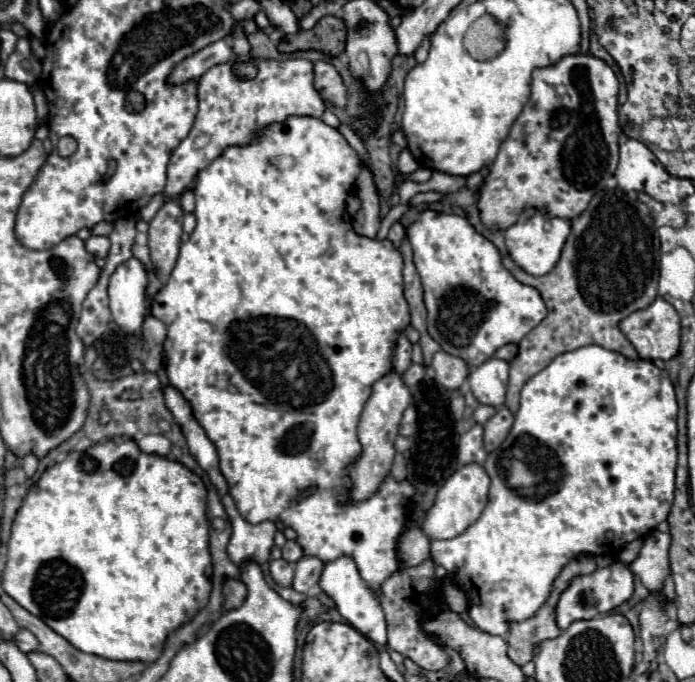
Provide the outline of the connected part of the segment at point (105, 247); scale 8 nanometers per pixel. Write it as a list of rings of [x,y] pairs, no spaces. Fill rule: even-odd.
[[[90,236],[86,240],[86,250],[98,258],[106,258],[110,250],[110,240],[106,236]]]

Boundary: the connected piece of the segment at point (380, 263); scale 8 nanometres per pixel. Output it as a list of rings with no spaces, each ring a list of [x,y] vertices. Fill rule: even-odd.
[[[294,116],[286,118],[286,122],[270,126],[266,134],[262,134],[262,142],[256,142],[254,146],[230,146],[226,148],[216,160],[212,160],[210,166],[198,172],[196,180],[196,208],[194,216],[198,220],[194,232],[190,234],[190,240],[182,244],[178,262],[164,284],[164,288],[154,296],[152,314],[162,320],[168,328],[164,350],[162,350],[162,362],[166,362],[166,374],[170,378],[170,384],[184,396],[184,400],[192,408],[192,416],[196,422],[204,428],[208,438],[214,442],[218,456],[220,456],[220,472],[224,474],[230,494],[238,506],[238,512],[248,522],[284,522],[284,526],[296,530],[298,544],[302,546],[306,556],[316,556],[322,562],[332,562],[340,556],[352,556],[362,580],[370,586],[370,590],[380,598],[382,596],[382,584],[384,580],[398,570],[398,558],[396,558],[396,544],[398,536],[406,530],[408,522],[408,510],[410,510],[410,498],[414,496],[414,486],[408,480],[396,480],[392,474],[386,476],[382,486],[362,502],[354,502],[350,498],[352,480],[350,480],[350,466],[360,458],[362,446],[358,442],[358,420],[364,410],[364,404],[372,392],[372,384],[382,378],[386,372],[392,370],[392,354],[396,348],[398,334],[404,332],[410,324],[408,304],[402,294],[402,254],[400,250],[386,238],[386,240],[370,240],[366,236],[360,236],[354,232],[353,218],[346,212],[346,196],[350,194],[356,176],[362,172],[362,164],[358,154],[348,146],[346,138],[324,124],[320,118],[312,116]],[[222,384],[238,386],[238,392],[232,394],[226,388],[220,388]],[[250,386],[254,386],[260,394],[266,396],[268,386],[272,386],[272,406],[260,400],[260,396],[250,396]],[[322,452],[322,458],[316,458],[316,454]],[[308,488],[316,488],[314,494],[302,496]]]

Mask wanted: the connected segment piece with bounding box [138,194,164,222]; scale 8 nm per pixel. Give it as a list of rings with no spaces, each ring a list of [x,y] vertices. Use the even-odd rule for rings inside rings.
[[[156,194],[140,212],[138,212],[138,218],[142,218],[142,220],[146,220],[146,222],[150,222],[152,218],[154,218],[154,214],[162,208],[162,204],[164,204],[164,196],[162,194]]]

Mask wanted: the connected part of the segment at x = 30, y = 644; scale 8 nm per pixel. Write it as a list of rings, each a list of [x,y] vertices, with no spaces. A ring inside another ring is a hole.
[[[20,630],[18,636],[14,638],[14,644],[16,644],[24,654],[30,654],[30,652],[36,652],[36,650],[38,650],[38,638],[34,638],[34,634],[30,634],[28,630]]]

